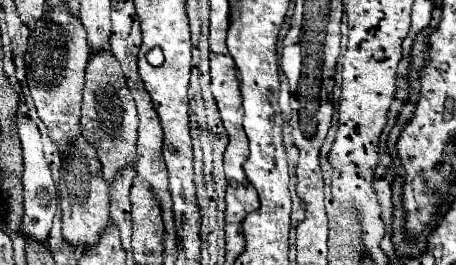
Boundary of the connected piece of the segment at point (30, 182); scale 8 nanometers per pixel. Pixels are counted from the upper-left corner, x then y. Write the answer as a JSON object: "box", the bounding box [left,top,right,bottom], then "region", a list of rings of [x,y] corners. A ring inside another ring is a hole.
{"box":[17,111,57,241],"region":[[[19,111],[17,115],[17,131],[21,137],[21,147],[23,147],[23,159],[25,159],[25,171],[23,171],[23,187],[25,187],[25,215],[21,223],[21,231],[27,233],[29,237],[37,241],[45,241],[49,237],[49,229],[55,217],[57,209],[57,187],[51,177],[49,163],[43,157],[43,145],[41,145],[41,135],[37,125]]]}

